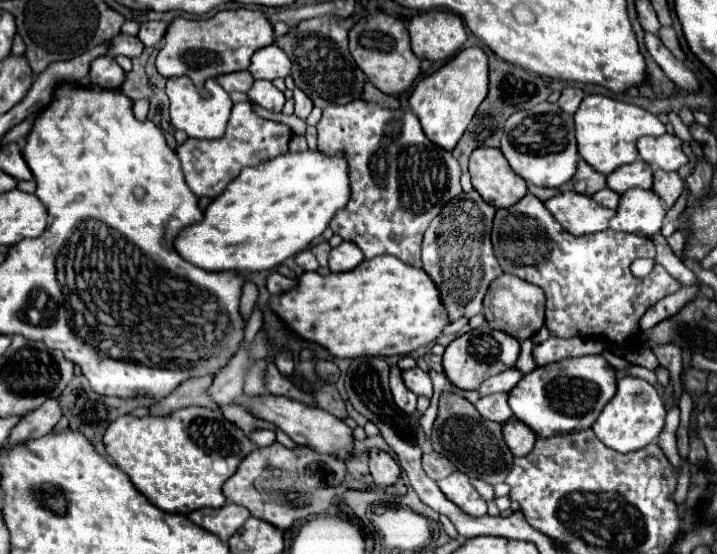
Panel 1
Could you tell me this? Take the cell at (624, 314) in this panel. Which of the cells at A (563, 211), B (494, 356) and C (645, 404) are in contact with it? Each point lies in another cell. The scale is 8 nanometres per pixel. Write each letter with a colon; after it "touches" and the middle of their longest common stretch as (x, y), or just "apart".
A: touches (567, 230)
B: apart
C: apart

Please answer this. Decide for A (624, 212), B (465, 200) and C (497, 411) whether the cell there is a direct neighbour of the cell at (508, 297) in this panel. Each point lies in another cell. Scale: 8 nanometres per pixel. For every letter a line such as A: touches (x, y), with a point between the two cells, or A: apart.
A: apart
B: touches (487, 290)
C: apart

